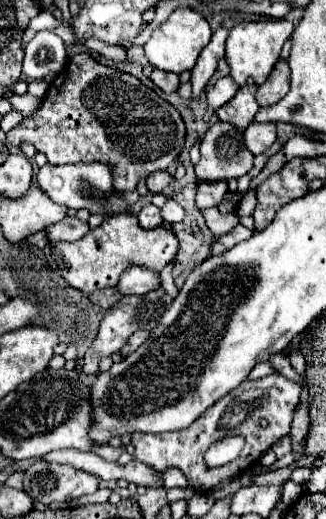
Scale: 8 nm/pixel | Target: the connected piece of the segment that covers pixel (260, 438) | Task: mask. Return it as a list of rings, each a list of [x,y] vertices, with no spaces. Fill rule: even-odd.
[[[272,373],[272,375],[268,375],[264,379],[256,379],[256,381],[244,381],[238,389],[230,391],[230,395],[224,395],[218,403],[214,403],[214,407],[210,407],[210,411],[206,411],[206,415],[196,419],[188,429],[158,433],[158,435],[134,433],[132,435],[132,445],[136,449],[134,457],[138,461],[146,463],[148,467],[154,467],[154,471],[158,471],[158,475],[164,475],[166,469],[176,467],[184,473],[184,477],[188,479],[188,483],[194,491],[208,493],[220,481],[236,479],[244,469],[250,469],[248,465],[256,465],[258,459],[264,455],[264,451],[268,451],[278,439],[282,439],[284,435],[290,433],[290,421],[292,421],[294,407],[298,405],[298,399],[300,399],[300,391],[302,389],[296,381],[290,381],[290,379],[282,377],[280,373]],[[258,419],[266,419],[268,427],[262,429],[258,425]],[[226,435],[244,435],[244,439],[246,439],[244,449],[240,451],[240,455],[234,461],[230,461],[222,467],[214,467],[214,469],[206,467],[204,453],[218,439],[224,439]]]

